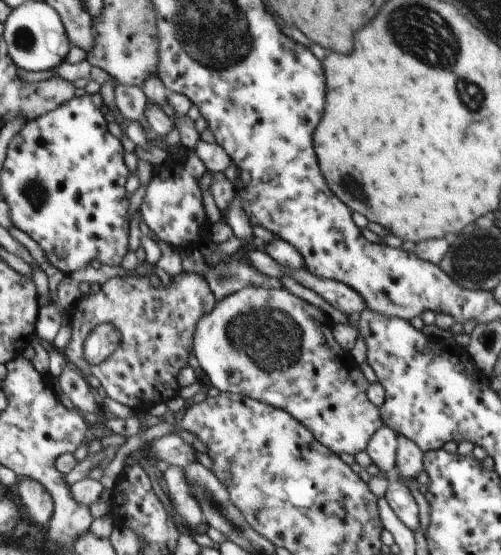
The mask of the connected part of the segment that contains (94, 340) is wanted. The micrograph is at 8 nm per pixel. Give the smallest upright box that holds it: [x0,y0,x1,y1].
[85,323,121,366]

